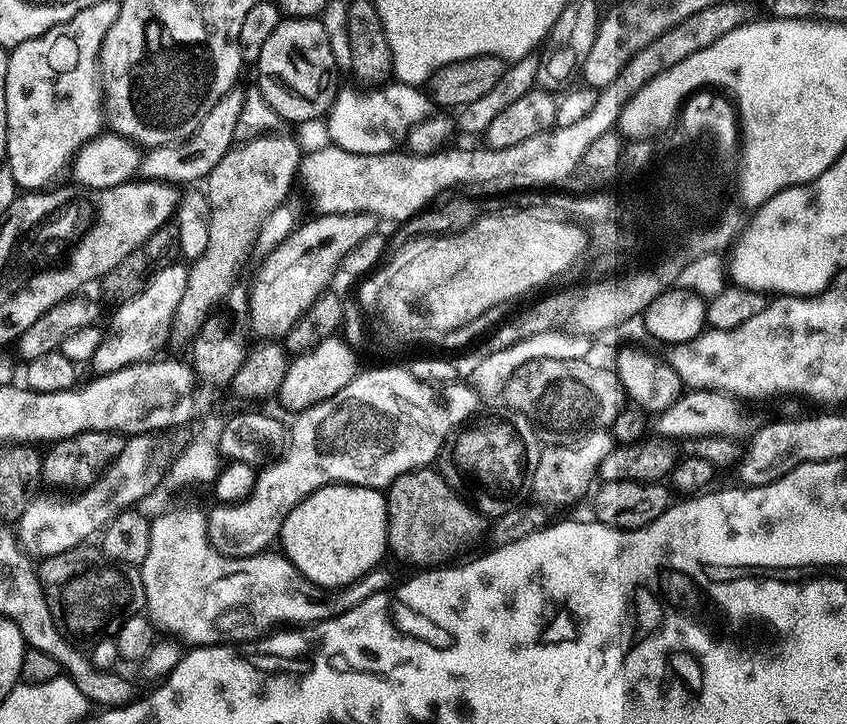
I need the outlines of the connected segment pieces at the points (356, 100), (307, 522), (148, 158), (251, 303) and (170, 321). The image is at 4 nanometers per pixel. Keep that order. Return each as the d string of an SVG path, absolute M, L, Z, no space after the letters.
M386 83L364 87L368 89L341 87L337 91L326 113L327 139L331 143L354 154L382 154L401 147L409 130L430 114L430 97L414 84Z
M327 484L314 490L282 522L278 537L279 547L288 561L310 582L319 588L344 588L350 582L362 578L371 568L381 567L380 560L389 555L388 547L388 497L381 489L354 486L353 484Z
M232 87L226 94L222 94L222 98L218 98L218 102L214 102L211 110L200 119L196 129L184 140L147 149L140 159L139 175L145 180L161 180L177 186L192 186L190 184L195 180L203 181L237 143L236 127L238 117L242 115L244 93L243 87Z
M355 212L354 214L330 214L329 216L313 215L313 220L305 222L301 228L296 229L282 244L278 245L260 266L260 270L256 276L256 282L252 286L252 297L248 300L248 308L252 311L250 315L250 328L253 333L256 332L260 338L282 338L290 330L290 326L294 326L294 322L298 322L301 314L307 310L311 304L316 301L332 283L332 276L336 273L338 262L342 262L342 258L346 258L346 254L350 254L350 250L354 250L354 246L358 246L358 242L362 242L362 238L370 238L370 234L374 234L378 230L377 217L369 212Z
M177 262L168 265L165 268L156 268L147 279L147 284L140 293L130 296L128 300L119 305L120 308L112 316L108 328L104 332L102 342L98 350L94 350L90 364L96 367L97 373L117 371L119 368L128 367L131 364L151 361L157 355L156 352L168 340L168 331L173 331L178 302L182 302L182 293L186 291L186 278L188 277L188 268L183 263Z

